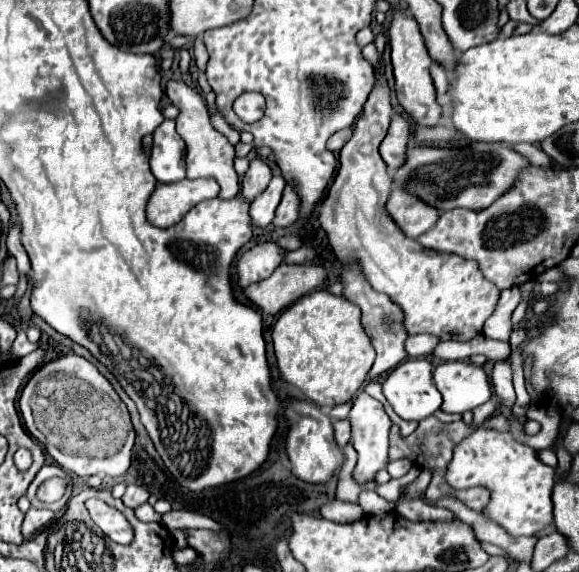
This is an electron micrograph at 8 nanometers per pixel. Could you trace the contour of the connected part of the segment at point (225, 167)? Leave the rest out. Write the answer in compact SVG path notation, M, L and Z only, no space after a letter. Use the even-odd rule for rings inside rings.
M168 81L166 85L166 95L180 109L180 115L176 117L176 131L180 137L186 141L186 167L188 167L188 179L200 179L200 177L212 177L220 185L220 199L232 199L240 193L240 179L234 171L235 148L230 145L230 141L218 133L212 123L210 115L206 109L204 97L190 89L184 81Z

